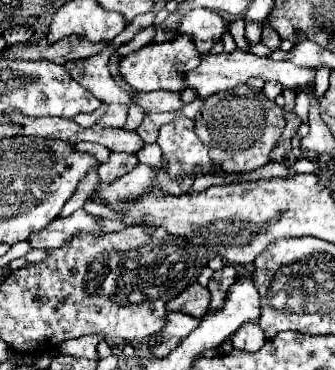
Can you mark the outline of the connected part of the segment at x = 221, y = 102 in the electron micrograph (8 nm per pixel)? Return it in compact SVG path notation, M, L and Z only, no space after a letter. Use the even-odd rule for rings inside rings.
M239 84L233 90L205 98L193 122L199 140L209 146L209 158L225 172L235 174L265 166L269 162L269 152L277 146L285 128L283 108L269 102L261 90L253 90L249 84Z

